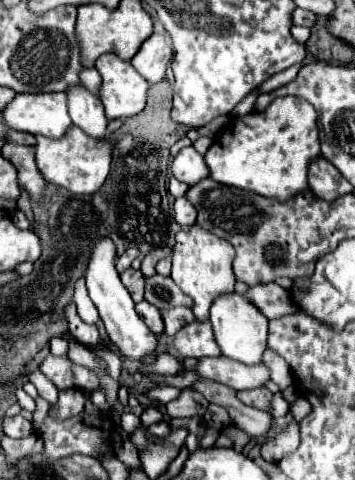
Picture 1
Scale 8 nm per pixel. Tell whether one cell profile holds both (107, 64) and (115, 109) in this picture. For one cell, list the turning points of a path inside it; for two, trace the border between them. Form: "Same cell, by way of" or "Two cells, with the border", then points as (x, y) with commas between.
Same cell, by way of (124, 97), (119, 108)

